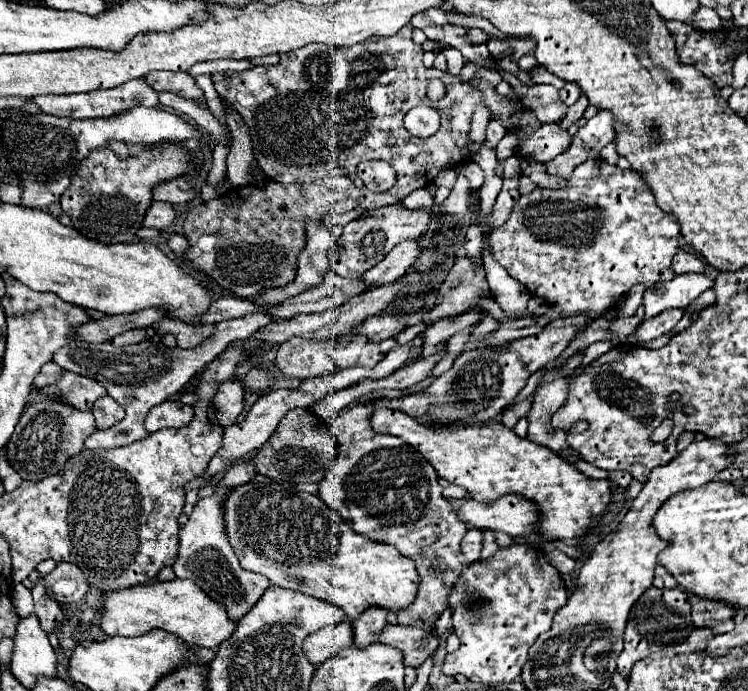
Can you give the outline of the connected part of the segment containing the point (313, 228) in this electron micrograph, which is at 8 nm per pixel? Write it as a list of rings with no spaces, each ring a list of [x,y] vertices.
[[[306,222],[306,248],[300,252],[300,268],[296,272],[296,280],[290,282],[286,288],[268,290],[260,298],[254,300],[258,306],[272,306],[280,304],[284,298],[296,296],[324,280],[324,274],[332,270],[328,262],[328,250],[334,244],[334,236],[328,232],[324,222]]]

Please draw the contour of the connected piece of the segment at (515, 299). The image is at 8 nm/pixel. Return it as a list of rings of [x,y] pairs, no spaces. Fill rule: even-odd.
[[[482,242],[482,260],[486,268],[486,278],[490,284],[490,292],[494,294],[496,302],[508,316],[520,316],[526,310],[526,304],[530,300],[528,290],[520,286],[494,258],[488,254],[488,242]]]

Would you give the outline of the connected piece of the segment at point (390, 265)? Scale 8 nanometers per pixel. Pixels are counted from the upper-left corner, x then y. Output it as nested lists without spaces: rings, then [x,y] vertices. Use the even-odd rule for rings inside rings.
[[[404,240],[398,246],[394,246],[388,256],[378,262],[372,270],[364,272],[364,282],[368,288],[376,288],[382,284],[390,284],[404,276],[404,272],[416,262],[416,258],[422,254],[420,240]]]

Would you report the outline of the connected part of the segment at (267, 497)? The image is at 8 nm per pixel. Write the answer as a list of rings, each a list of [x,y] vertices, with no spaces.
[[[250,482],[250,484],[244,484],[244,486],[238,486],[226,500],[224,504],[224,520],[226,520],[226,530],[228,530],[228,538],[230,538],[230,544],[240,560],[240,566],[244,570],[252,570],[252,572],[258,572],[258,574],[264,574],[272,584],[280,586],[280,588],[290,588],[290,590],[298,590],[298,592],[304,592],[308,596],[314,596],[314,598],[320,598],[320,600],[326,600],[338,608],[342,608],[346,612],[346,616],[350,620],[356,620],[364,610],[372,608],[372,606],[380,606],[384,610],[392,610],[392,612],[398,612],[398,610],[404,610],[404,606],[410,606],[412,600],[416,598],[416,590],[420,586],[420,576],[416,572],[416,564],[412,562],[412,558],[406,558],[402,556],[394,546],[390,544],[380,544],[380,542],[374,542],[366,536],[360,536],[360,534],[354,534],[354,530],[334,512],[330,510],[318,496],[312,496],[312,494],[306,494],[306,492],[298,492],[290,486],[284,486],[280,482],[276,482],[276,486],[272,484],[262,484],[262,482]]]

